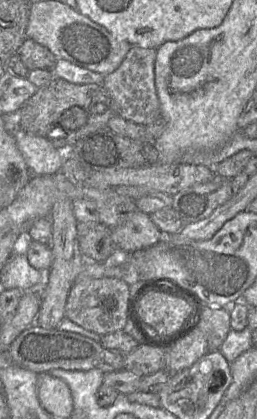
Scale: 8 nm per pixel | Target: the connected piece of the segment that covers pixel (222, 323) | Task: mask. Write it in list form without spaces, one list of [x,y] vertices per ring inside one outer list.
[[[204,305],[198,327],[206,336],[209,352],[219,350],[231,330],[228,307],[209,307]]]

